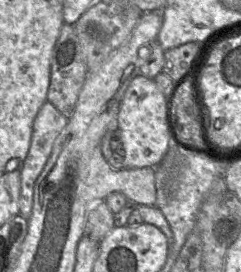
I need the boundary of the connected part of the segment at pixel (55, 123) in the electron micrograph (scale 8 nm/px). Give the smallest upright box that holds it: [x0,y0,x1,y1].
[19,101,67,220]

